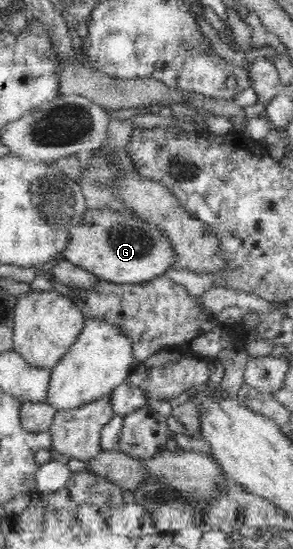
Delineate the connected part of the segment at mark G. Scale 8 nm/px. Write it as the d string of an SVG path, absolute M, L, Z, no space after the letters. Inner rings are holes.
M125 208L122 211L87 210L82 224L72 230L64 259L112 283L138 284L164 276L170 268L176 269L178 253L164 227L144 222Z

